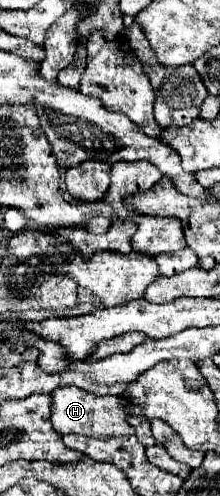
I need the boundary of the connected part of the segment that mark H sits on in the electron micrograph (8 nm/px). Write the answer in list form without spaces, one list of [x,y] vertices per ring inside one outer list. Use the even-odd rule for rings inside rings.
[[[60,387],[52,393],[52,425],[60,435],[74,433],[76,435],[92,435],[92,437],[114,437],[114,435],[132,435],[134,427],[126,421],[126,409],[120,403],[120,397],[114,395],[92,395],[88,391],[80,391],[78,387]]]

